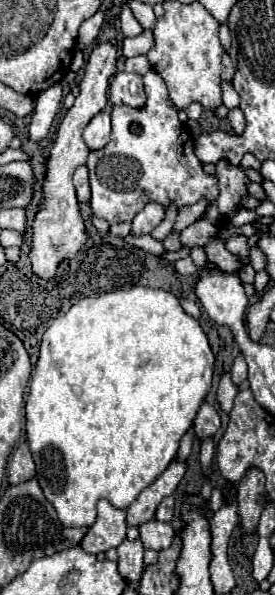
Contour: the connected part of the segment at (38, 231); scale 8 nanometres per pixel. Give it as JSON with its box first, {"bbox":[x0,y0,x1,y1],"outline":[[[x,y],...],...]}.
{"bbox":[29,44,117,280],"outline":[[[99,44],[89,56],[89,62],[85,66],[83,80],[79,84],[81,92],[75,98],[75,104],[67,110],[63,122],[59,124],[57,138],[53,142],[53,148],[49,150],[49,156],[45,158],[45,182],[43,182],[43,200],[41,200],[41,210],[35,214],[33,226],[31,226],[31,244],[29,244],[29,258],[33,266],[33,274],[51,280],[63,260],[75,258],[87,242],[87,232],[85,232],[85,222],[81,218],[79,206],[77,206],[77,196],[75,196],[75,186],[71,182],[73,172],[77,166],[83,166],[87,162],[89,148],[83,144],[83,130],[89,124],[89,120],[101,112],[107,104],[107,88],[109,80],[117,70],[117,52],[111,44]]]}

